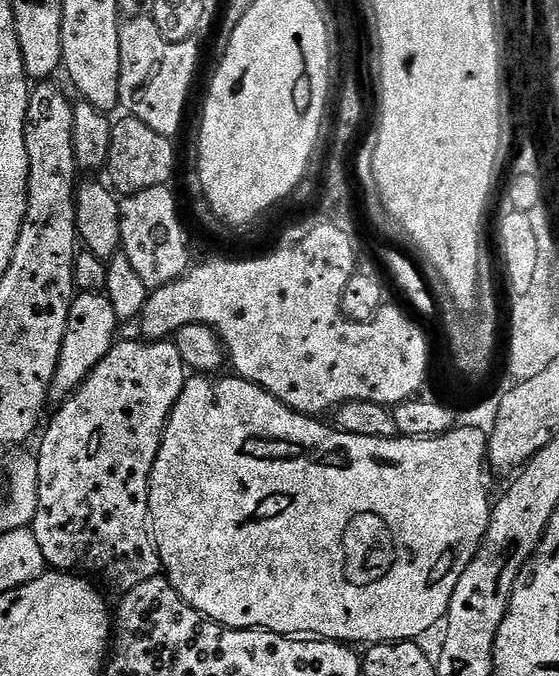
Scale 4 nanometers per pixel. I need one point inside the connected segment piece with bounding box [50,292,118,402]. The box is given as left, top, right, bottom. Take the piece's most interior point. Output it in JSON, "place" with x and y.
{"place":[91,329]}

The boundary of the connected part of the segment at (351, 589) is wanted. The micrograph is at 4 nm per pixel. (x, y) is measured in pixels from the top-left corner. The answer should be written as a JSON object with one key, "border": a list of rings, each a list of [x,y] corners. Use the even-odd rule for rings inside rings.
{"border":[[[204,374],[185,379],[182,394],[168,416],[158,458],[150,474],[150,527],[156,548],[160,551],[163,575],[175,592],[190,607],[198,610],[205,620],[224,630],[250,628],[277,632],[289,638],[334,640],[349,646],[394,644],[397,640],[416,642],[436,623],[439,625],[448,615],[450,598],[454,598],[458,578],[462,578],[466,566],[470,566],[474,554],[478,554],[482,546],[484,535],[488,533],[493,506],[493,501],[488,500],[488,488],[484,485],[489,435],[482,430],[457,426],[444,436],[428,439],[406,436],[394,440],[362,438],[358,434],[342,432],[331,423],[323,424],[323,419],[287,408],[281,400],[274,399],[266,389],[251,384],[249,380],[216,379],[220,378],[209,378]]]}

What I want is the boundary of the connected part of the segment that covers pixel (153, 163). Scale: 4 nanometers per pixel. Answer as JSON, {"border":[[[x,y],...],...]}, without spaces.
{"border":[[[124,114],[121,117],[120,121],[117,119],[113,123],[110,134],[106,173],[111,187],[121,197],[127,197],[150,190],[151,187],[167,185],[176,172],[176,148],[172,145],[175,143],[169,137],[158,134],[158,130],[150,130],[150,126],[136,116]]]}

